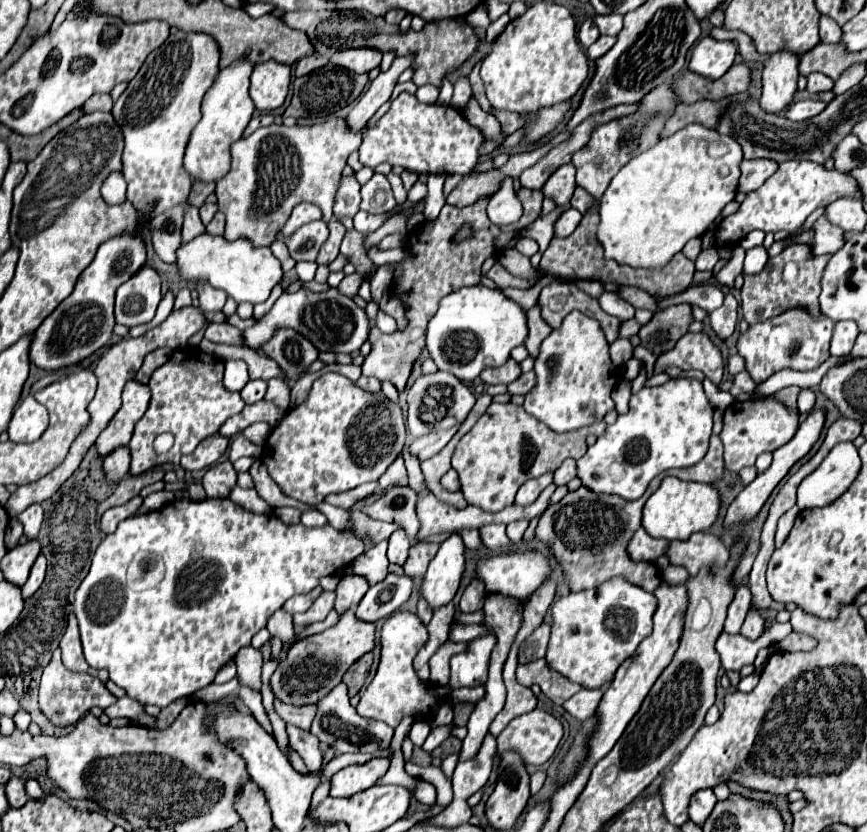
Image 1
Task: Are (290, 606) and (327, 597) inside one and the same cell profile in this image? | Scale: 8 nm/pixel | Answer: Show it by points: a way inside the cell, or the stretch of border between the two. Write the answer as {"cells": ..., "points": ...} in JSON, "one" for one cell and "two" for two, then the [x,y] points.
{"cells":"two","points":[[293,616],[308,611],[311,608],[311,605],[313,605],[313,603],[317,600],[317,597],[319,597],[319,595],[324,590]]}

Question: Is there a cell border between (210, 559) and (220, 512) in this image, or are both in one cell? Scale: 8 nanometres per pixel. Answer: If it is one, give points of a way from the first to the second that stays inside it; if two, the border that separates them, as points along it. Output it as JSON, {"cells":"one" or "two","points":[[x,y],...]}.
{"cells":"one","points":[[210,535]]}

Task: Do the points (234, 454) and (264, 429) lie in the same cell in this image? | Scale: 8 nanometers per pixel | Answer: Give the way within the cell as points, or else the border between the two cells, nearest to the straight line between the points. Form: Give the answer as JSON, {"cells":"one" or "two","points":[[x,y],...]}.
{"cells":"two","points":[[241,434],[248,441],[251,441],[252,443],[254,443],[254,445],[258,445],[262,449]]}

